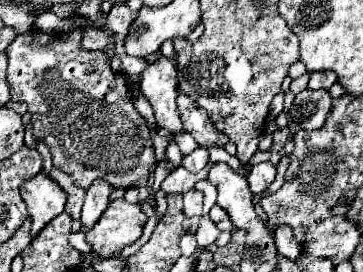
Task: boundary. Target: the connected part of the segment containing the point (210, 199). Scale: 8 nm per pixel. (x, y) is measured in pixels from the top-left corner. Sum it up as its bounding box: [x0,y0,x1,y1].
[194,179,217,215]

